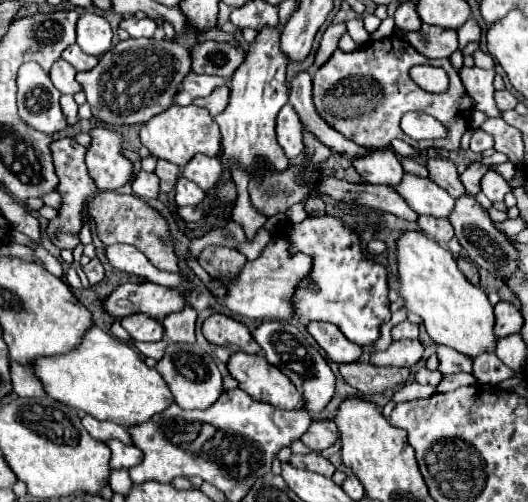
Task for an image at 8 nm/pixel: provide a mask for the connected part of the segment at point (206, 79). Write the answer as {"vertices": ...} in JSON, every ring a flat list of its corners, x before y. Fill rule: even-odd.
{"vertices":[[190,73,184,79,184,83,182,83,182,87,180,87,178,95,176,95,176,105,190,105,198,97,208,97,212,93,212,89,216,89,220,85,226,85,224,77]]}

